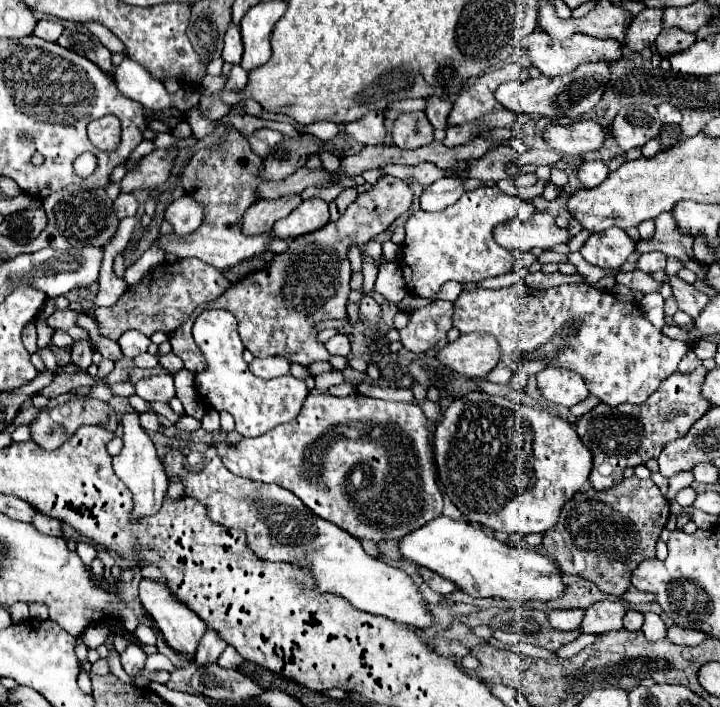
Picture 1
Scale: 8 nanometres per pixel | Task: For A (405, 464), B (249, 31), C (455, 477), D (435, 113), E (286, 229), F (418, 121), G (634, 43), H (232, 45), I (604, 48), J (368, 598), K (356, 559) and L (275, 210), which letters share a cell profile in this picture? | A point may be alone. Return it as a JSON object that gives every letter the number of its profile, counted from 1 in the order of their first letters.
{"A":1,"B":2,"C":3,"D":4,"E":5,"F":6,"G":7,"H":8,"I":9,"J":10,"K":10,"L":11}

